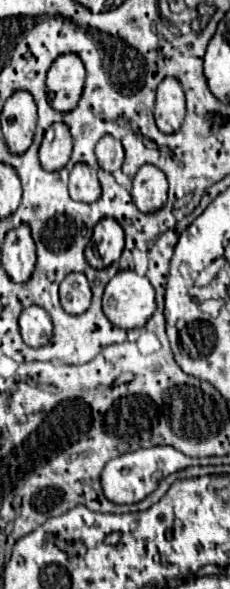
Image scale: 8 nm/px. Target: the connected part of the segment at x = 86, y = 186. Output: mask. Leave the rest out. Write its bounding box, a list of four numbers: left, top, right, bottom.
[70,164,100,202]

